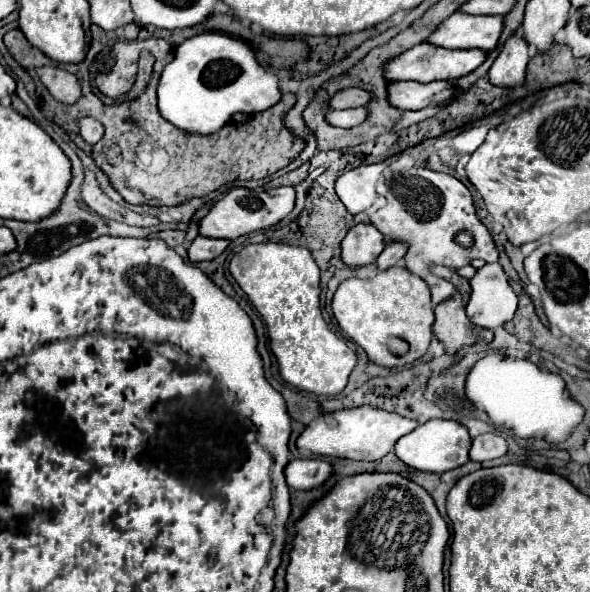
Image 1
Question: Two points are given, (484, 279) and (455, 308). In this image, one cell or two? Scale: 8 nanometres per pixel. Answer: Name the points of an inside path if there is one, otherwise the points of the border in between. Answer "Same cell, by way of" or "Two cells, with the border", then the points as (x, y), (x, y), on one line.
Two cells, with the border (469, 281), (471, 293), (468, 304), (466, 305), (467, 316), (473, 324), (476, 324), (476, 327), (488, 328), (489, 330), (493, 331)

